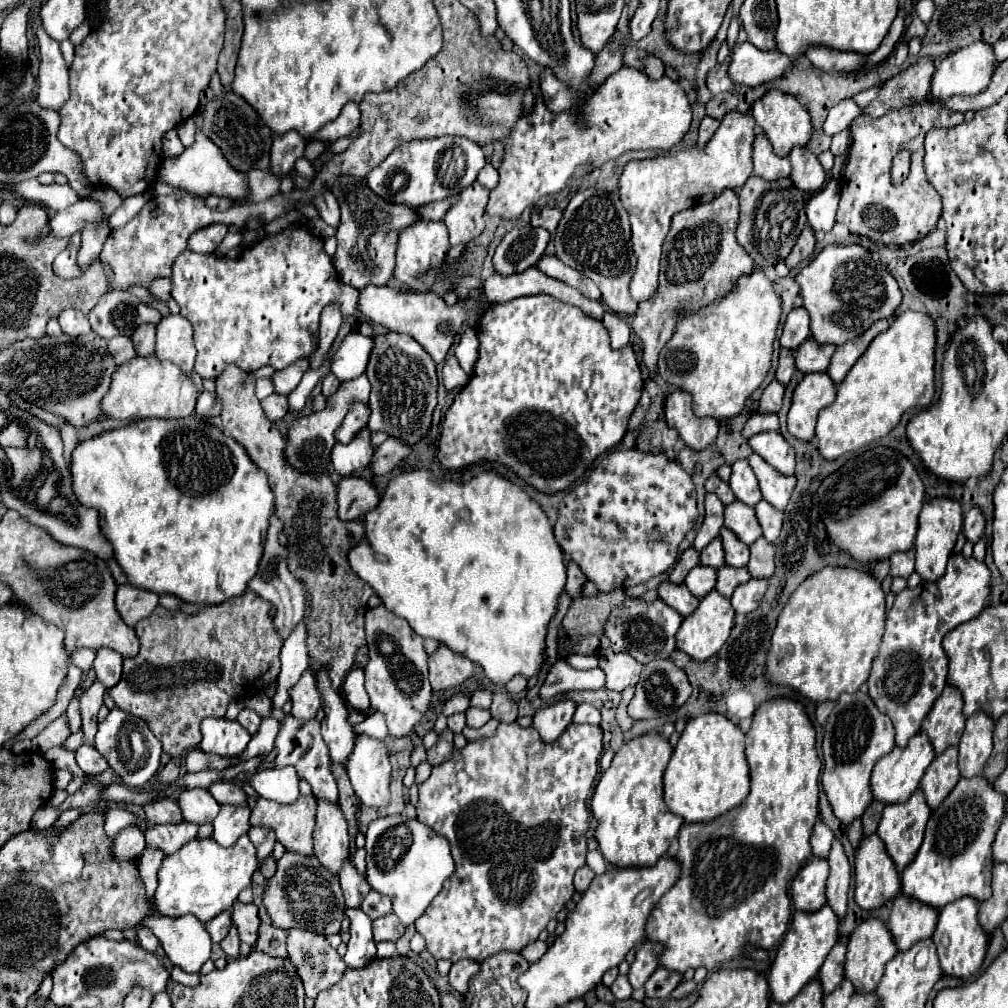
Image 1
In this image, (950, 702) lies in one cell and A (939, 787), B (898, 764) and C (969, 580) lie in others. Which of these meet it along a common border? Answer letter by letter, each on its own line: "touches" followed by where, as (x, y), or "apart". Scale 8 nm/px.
A: touches (945, 748)
B: touches (929, 741)
C: touches (932, 705)

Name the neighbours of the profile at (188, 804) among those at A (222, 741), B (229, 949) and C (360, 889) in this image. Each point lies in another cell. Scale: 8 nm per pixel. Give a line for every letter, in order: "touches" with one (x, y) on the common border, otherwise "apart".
A: apart
B: apart
C: apart

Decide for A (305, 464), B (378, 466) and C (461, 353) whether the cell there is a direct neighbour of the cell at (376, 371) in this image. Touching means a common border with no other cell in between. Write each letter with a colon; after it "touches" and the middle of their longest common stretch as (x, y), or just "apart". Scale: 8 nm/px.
A: touches (370, 387)
B: touches (401, 440)
C: apart

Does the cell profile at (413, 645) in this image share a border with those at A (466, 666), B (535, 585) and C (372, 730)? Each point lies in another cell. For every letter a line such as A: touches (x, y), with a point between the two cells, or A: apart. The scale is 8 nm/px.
A: touches (428, 673)
B: touches (402, 618)
C: touches (385, 720)

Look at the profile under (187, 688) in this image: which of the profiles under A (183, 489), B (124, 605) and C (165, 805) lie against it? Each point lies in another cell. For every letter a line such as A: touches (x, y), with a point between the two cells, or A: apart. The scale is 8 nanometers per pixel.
A: touches (226, 599)
B: touches (147, 616)
C: apart

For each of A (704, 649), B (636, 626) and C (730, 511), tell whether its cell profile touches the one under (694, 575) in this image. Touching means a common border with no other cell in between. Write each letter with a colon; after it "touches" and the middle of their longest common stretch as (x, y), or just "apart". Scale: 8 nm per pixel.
A: touches (706, 593)
B: apart
C: apart

